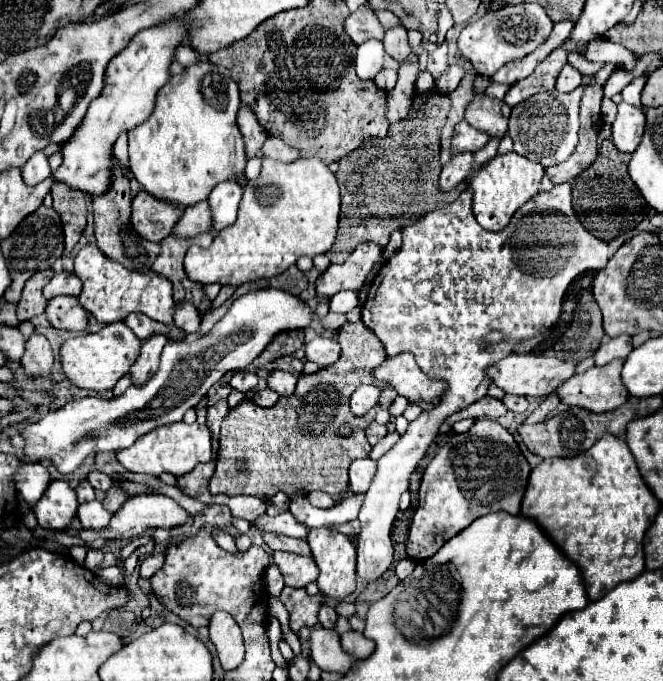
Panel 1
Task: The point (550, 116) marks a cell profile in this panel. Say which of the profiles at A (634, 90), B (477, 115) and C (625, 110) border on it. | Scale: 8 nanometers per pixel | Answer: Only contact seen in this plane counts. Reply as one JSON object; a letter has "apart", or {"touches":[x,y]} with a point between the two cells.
{"A":"apart","B":{"touches":[507,121]},"C":"apart"}

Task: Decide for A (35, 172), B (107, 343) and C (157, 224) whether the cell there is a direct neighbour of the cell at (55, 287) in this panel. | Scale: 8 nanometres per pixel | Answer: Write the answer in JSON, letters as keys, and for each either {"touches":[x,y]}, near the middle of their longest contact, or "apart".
{"A":"apart","B":"apart","C":"apart"}

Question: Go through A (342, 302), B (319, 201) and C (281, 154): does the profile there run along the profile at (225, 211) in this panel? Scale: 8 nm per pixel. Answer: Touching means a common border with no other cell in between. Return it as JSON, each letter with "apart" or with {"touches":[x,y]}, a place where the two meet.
{"A":"apart","B":{"touches":[237,211]},"C":"apart"}

